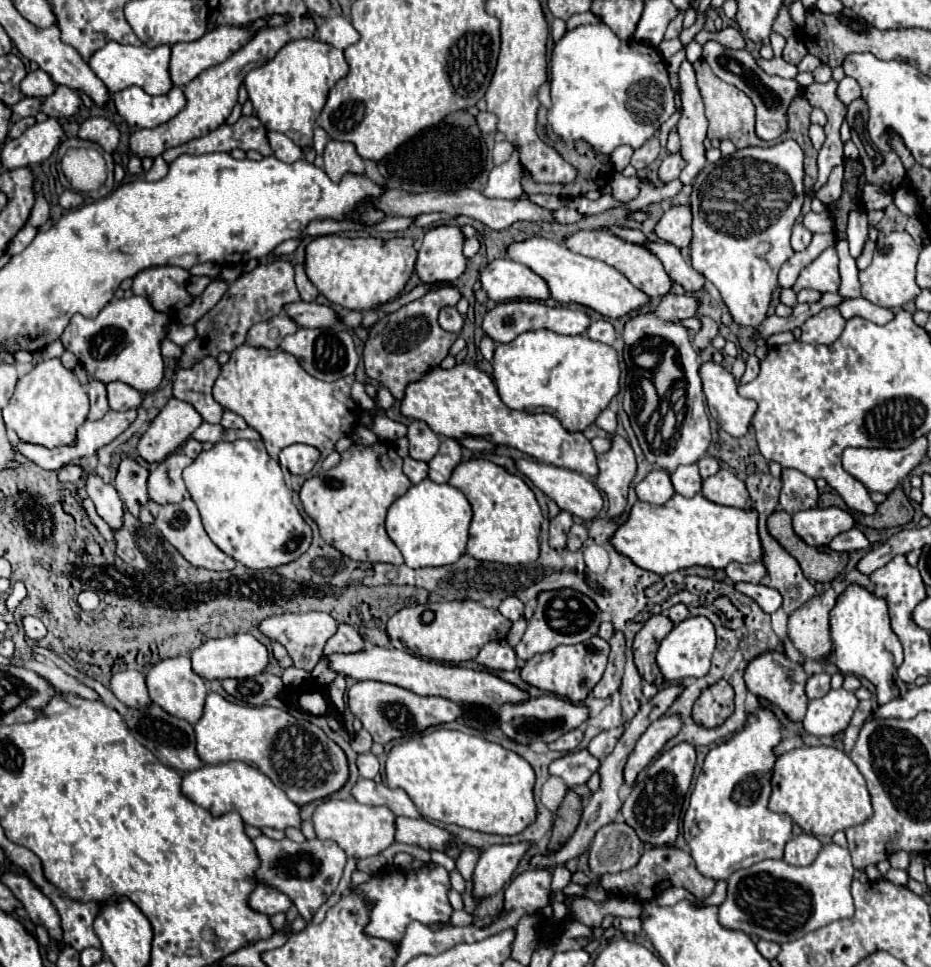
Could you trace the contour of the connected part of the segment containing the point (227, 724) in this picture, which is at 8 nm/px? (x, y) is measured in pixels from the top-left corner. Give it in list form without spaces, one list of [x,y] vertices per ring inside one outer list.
[[[217,693],[205,699],[205,711],[195,725],[197,755],[207,765],[243,761],[265,773],[299,807],[337,793],[349,781],[345,751],[317,725],[275,707],[245,707],[225,701]]]

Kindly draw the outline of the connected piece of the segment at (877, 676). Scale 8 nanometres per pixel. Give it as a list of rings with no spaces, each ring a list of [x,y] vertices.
[[[855,585],[847,587],[831,611],[831,637],[835,665],[839,671],[869,679],[875,685],[877,705],[885,705],[887,701],[901,695],[901,689],[893,683],[893,669],[899,669],[903,663],[903,647],[891,629],[885,599],[879,599],[871,591]]]

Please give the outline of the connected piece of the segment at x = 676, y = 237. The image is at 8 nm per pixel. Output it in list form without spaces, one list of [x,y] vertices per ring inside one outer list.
[[[677,205],[671,207],[669,211],[663,213],[659,223],[655,225],[655,235],[665,241],[675,245],[677,249],[689,247],[691,245],[691,207],[689,205]]]

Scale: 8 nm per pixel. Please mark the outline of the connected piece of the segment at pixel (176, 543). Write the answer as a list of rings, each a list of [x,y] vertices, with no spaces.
[[[187,495],[181,503],[175,505],[159,505],[149,501],[145,505],[151,515],[155,517],[155,527],[161,531],[161,535],[195,567],[203,567],[203,569],[211,569],[211,571],[231,571],[235,569],[235,559],[231,559],[229,555],[225,555],[205,533],[203,525],[201,525],[201,517],[197,511],[197,505],[193,503],[193,499]]]

